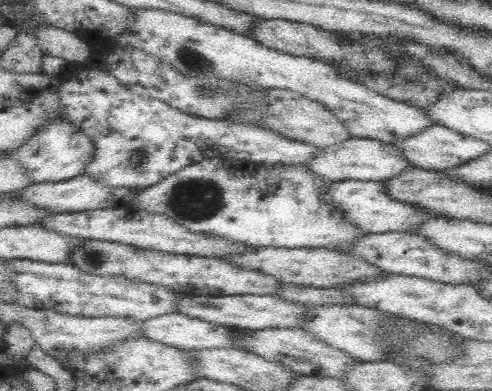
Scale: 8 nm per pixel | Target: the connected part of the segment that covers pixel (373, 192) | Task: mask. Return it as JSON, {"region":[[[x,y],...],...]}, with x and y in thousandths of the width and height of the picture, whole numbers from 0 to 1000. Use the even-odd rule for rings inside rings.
{"region":[[[699,460],[699,463],[683,463],[669,481],[669,491],[661,491],[661,512],[673,514],[677,527],[695,529],[695,540],[703,547],[703,560],[717,573],[724,573],[734,588],[740,593],[754,593],[758,598],[778,598],[793,593],[821,593],[821,596],[848,596],[854,586],[856,575],[862,575],[872,560],[890,560],[892,555],[904,555],[904,560],[913,560],[909,552],[898,552],[898,547],[888,547],[886,542],[876,542],[870,532],[860,532],[858,527],[846,527],[846,522],[827,522],[821,514],[811,514],[807,509],[799,509],[799,504],[791,504],[791,478],[787,478],[783,463],[766,465],[766,463],[720,463],[720,460]]]}

